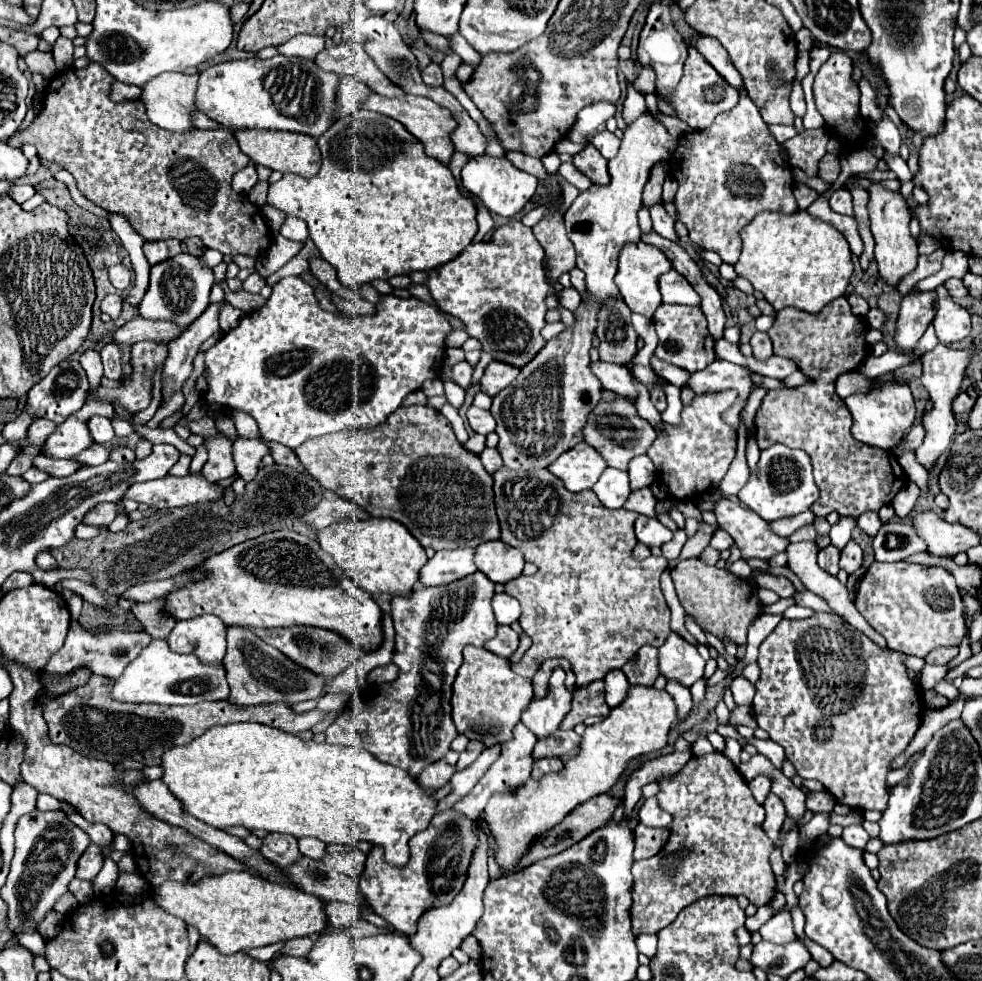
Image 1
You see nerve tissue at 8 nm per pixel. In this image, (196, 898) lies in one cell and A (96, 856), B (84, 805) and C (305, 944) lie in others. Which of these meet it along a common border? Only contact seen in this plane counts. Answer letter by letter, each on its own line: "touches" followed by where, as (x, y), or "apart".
A: apart
B: touches (201, 877)
C: touches (300, 936)

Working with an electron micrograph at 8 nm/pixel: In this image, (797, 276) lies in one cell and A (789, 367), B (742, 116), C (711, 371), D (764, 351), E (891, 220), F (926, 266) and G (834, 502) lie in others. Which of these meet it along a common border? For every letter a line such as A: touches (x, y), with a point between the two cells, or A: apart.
A: apart
B: touches (751, 221)
C: apart
D: apart
E: apart
F: apart
G: touches (807, 311)

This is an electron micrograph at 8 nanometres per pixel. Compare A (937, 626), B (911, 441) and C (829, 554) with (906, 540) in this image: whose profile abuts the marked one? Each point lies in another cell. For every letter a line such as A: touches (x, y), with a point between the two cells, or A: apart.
A: touches (889, 562)
B: apart
C: apart

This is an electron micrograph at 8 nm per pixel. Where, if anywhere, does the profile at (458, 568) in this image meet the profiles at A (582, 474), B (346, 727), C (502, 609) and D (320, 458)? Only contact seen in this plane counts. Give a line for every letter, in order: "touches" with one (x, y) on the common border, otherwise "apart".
A: apart
B: touches (446, 584)
C: apart
D: touches (455, 548)

